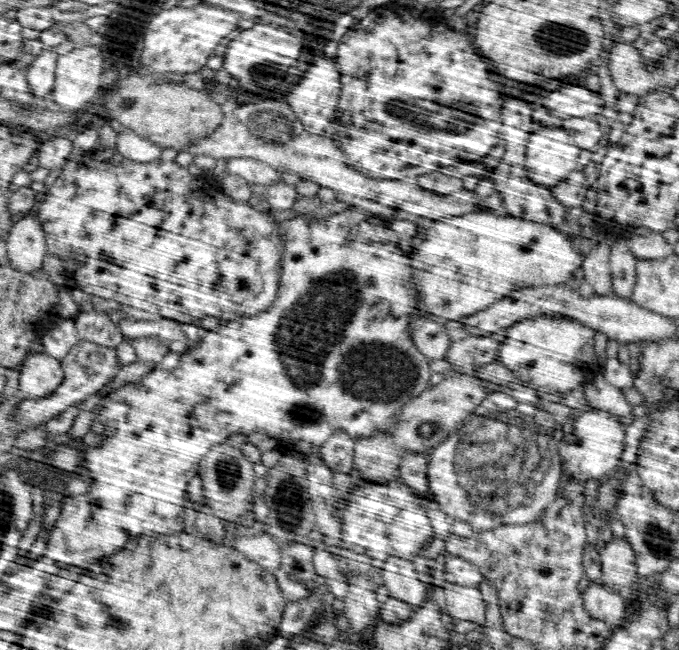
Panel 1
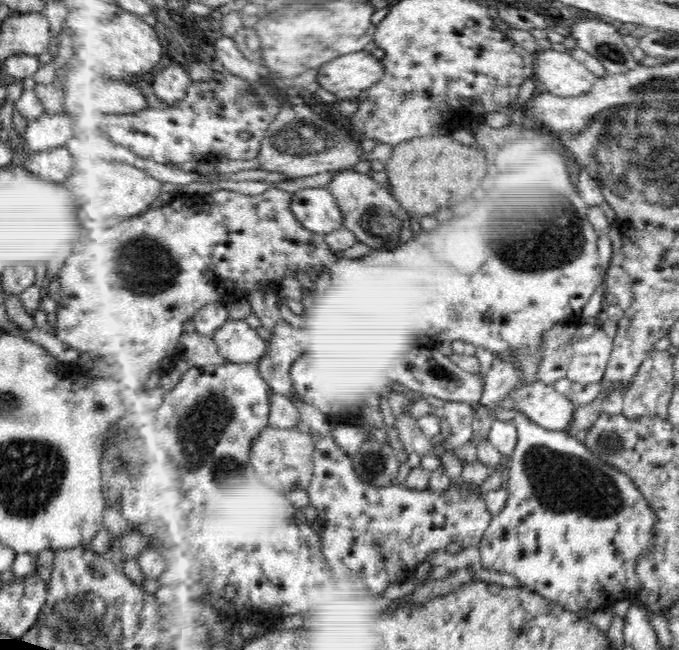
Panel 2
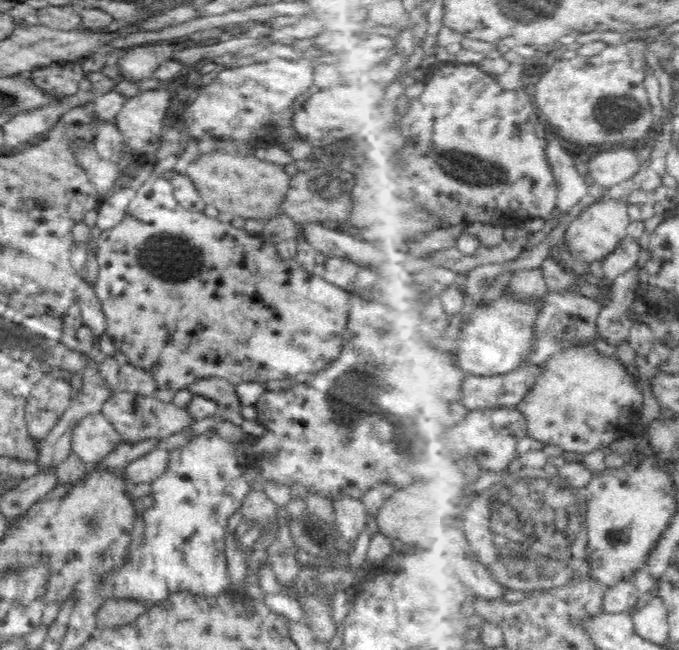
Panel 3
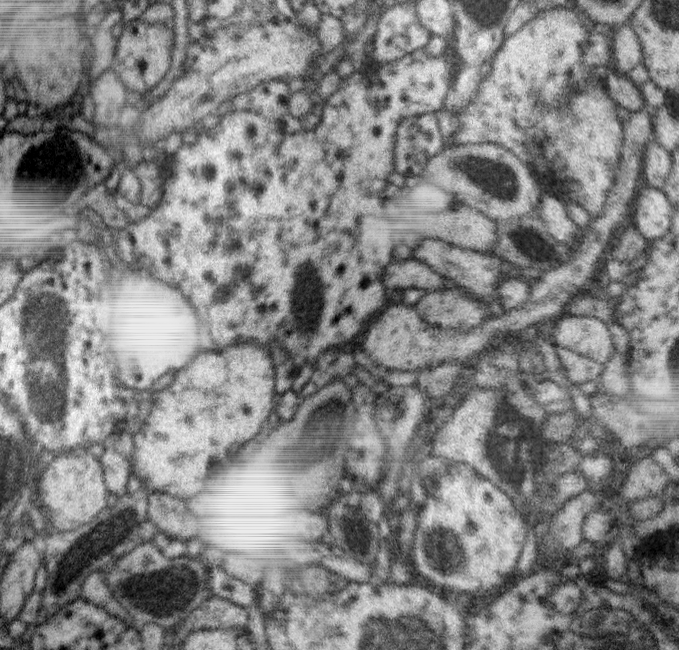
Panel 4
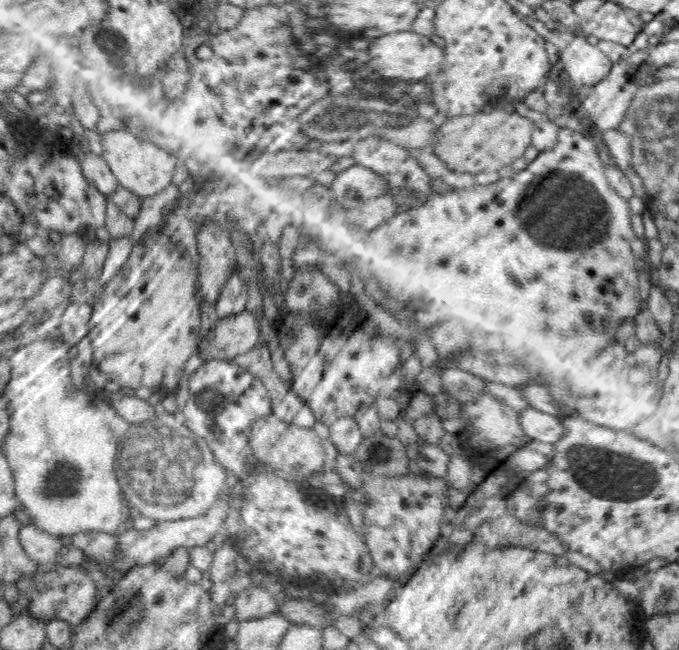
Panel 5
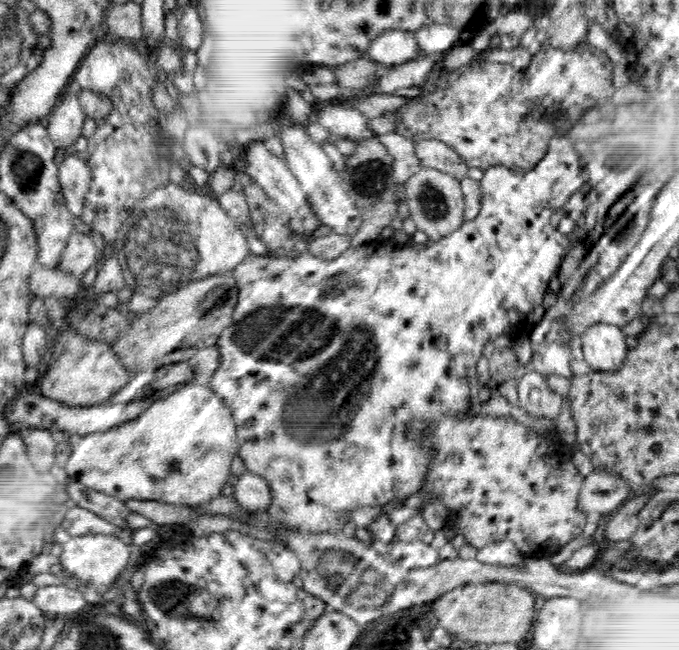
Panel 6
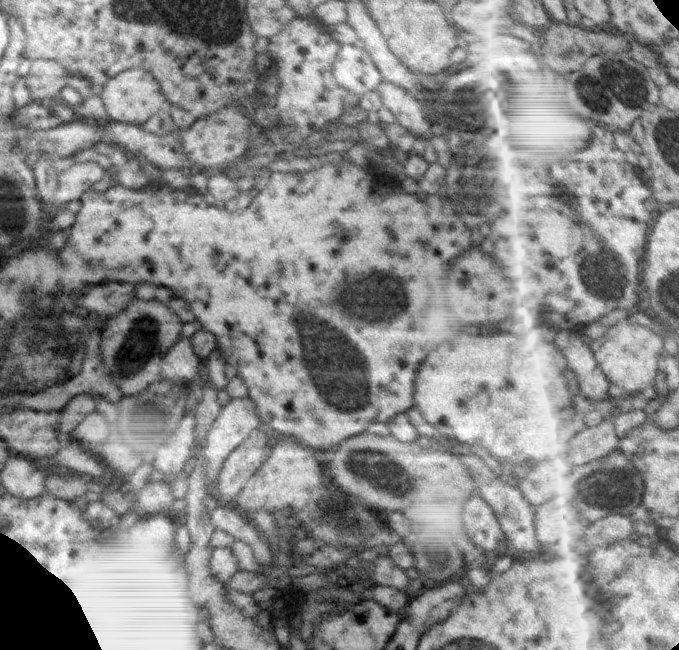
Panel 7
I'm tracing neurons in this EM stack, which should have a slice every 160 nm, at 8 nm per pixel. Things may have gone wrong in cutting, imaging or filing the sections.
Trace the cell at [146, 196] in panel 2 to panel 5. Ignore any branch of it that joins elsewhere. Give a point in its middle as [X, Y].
[141, 168]

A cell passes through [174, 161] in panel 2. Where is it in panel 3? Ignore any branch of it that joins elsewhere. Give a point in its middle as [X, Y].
[476, 152]

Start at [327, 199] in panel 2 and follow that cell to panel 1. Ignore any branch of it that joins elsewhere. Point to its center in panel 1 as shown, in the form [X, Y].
[260, 175]

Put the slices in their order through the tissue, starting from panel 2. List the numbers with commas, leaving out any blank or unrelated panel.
2, 5, 3, 1, 6, 7, 4

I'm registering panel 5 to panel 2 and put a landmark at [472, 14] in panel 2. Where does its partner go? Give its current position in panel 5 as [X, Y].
[504, 14]

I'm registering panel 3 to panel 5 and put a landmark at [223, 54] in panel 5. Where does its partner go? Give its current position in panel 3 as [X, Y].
[498, 119]

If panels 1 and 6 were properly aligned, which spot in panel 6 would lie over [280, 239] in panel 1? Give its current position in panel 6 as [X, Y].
[371, 464]

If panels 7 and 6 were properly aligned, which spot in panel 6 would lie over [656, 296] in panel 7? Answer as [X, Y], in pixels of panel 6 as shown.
[124, 632]

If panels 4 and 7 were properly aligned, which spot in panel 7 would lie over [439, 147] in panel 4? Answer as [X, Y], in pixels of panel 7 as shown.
[149, 299]

